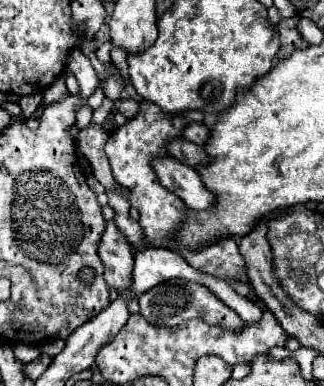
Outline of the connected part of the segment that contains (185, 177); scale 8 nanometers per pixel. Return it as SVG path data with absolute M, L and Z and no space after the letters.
M174 157L166 159L156 159L154 161L154 171L162 185L182 197L182 201L192 209L192 211L208 211L216 203L216 195L206 189L202 183L198 171L190 169L188 165L176 161Z

